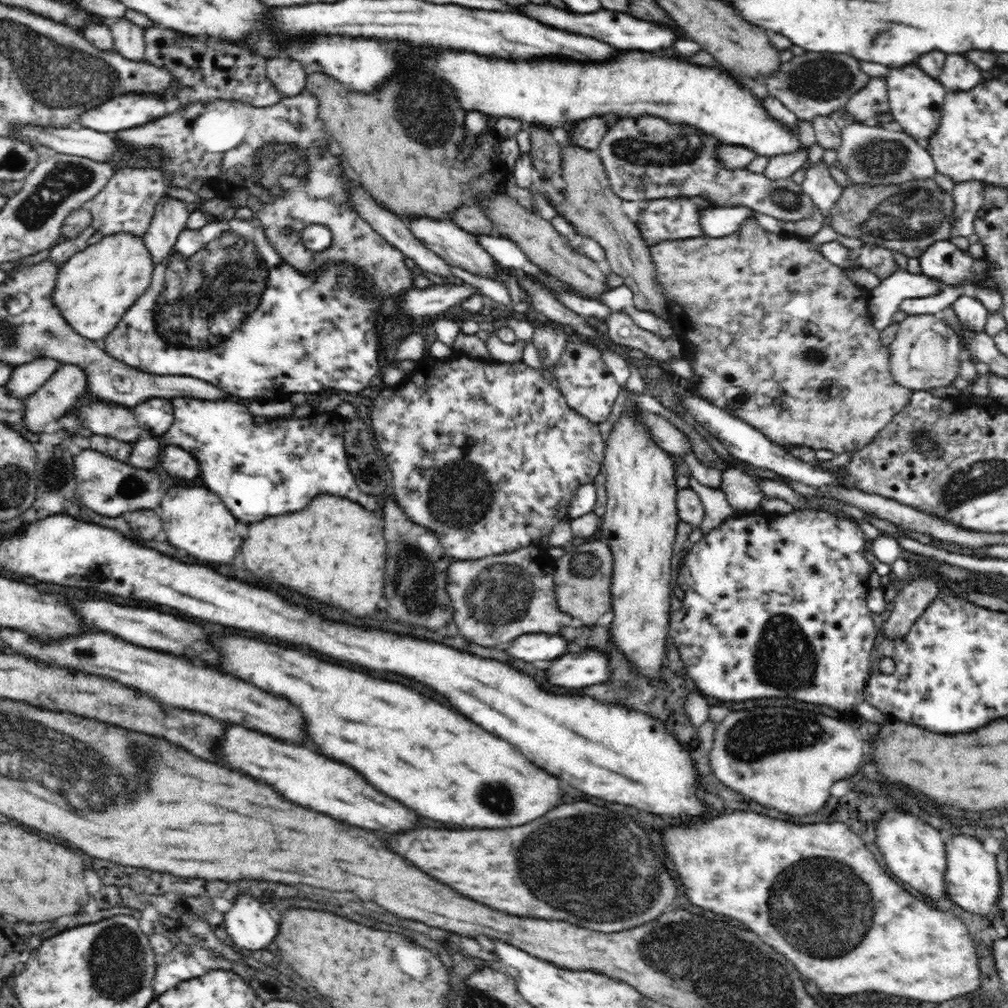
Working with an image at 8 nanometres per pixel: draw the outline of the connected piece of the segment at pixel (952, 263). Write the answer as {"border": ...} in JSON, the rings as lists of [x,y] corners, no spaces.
{"border":[[[938,240],[922,252],[919,262],[921,273],[947,285],[960,284],[968,280],[976,288],[980,281],[990,283],[996,291],[997,284],[989,276],[991,264],[985,260],[985,255],[973,258],[969,252],[962,251],[949,240]]]}

